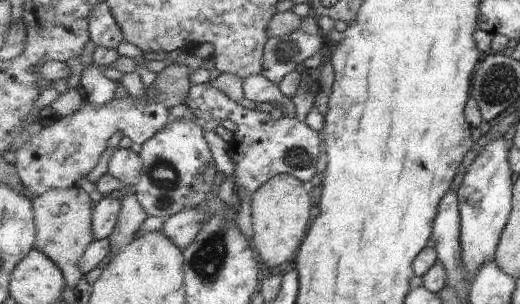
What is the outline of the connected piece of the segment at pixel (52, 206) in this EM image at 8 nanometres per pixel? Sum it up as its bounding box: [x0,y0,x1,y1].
[35,188,96,288]

